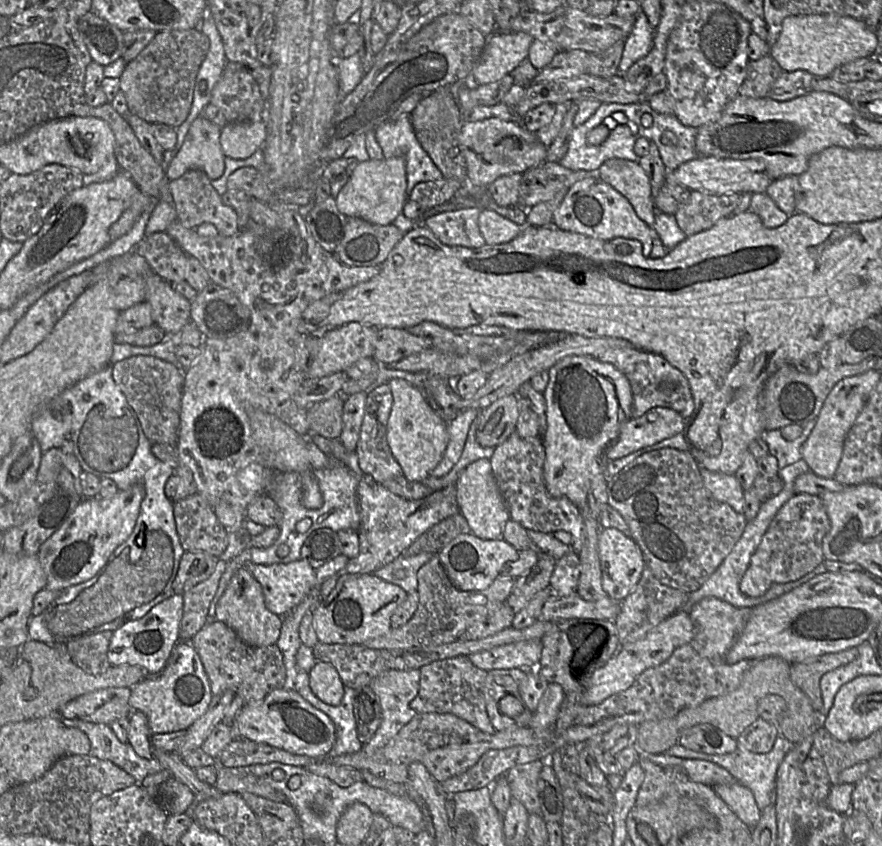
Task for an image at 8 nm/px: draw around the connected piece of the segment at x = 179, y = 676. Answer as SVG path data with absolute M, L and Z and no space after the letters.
M190 641L178 642L159 675L149 676L131 688L129 706L147 716L152 733L186 730L205 713L213 697L200 656Z

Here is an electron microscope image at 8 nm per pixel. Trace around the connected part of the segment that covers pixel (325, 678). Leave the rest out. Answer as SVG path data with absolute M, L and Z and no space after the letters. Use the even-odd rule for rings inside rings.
M318 661L307 674L310 689L318 699L328 705L341 702L345 686L332 664Z

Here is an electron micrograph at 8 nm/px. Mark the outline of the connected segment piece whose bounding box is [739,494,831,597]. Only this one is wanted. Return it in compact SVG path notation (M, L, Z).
M794 494L777 512L752 555L739 589L749 597L765 594L772 585L795 581L824 562L823 539L831 528L825 506L819 496Z

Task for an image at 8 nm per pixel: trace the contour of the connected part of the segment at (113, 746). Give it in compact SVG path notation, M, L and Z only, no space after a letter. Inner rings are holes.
M62 718L62 723L87 735L90 741L88 755L111 761L133 776L136 782L164 769L156 758L140 757L129 743L118 740L109 724L65 718Z

